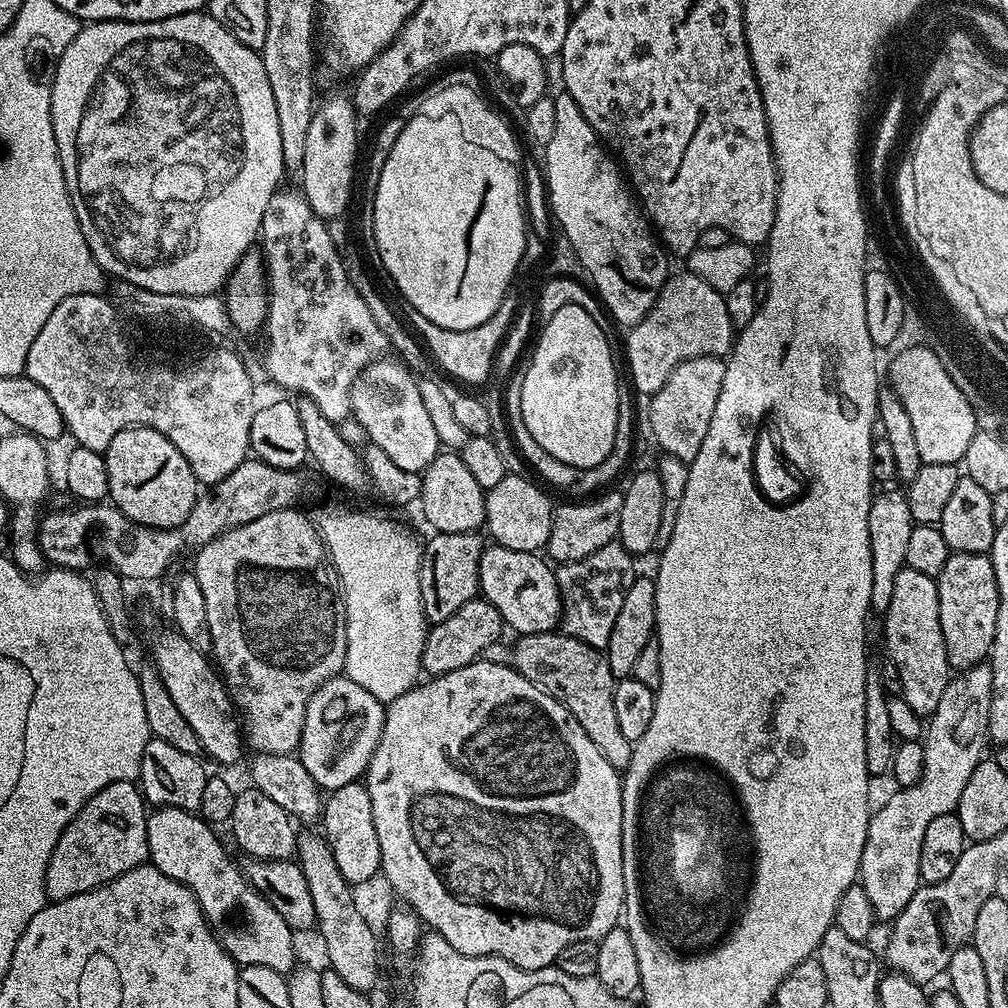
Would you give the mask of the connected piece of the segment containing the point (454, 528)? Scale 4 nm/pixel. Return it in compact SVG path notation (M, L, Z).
M452 450L441 451L439 456L430 462L420 477L420 499L418 508L424 511L424 520L432 527L433 533L462 534L475 532L485 527L484 505L485 489L474 482L470 470L466 470L466 462Z

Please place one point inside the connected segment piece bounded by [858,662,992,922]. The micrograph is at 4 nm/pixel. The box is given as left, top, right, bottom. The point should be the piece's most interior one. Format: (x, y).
(954, 737)

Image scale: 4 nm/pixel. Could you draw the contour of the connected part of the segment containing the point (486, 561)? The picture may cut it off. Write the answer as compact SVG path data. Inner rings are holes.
M493 543L485 547L478 570L479 595L502 614L505 625L520 636L551 632L560 622L560 591L553 565L543 555L510 550Z

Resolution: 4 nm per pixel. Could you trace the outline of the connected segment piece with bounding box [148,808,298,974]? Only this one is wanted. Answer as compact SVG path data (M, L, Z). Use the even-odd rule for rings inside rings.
M156 808L148 813L148 860L158 870L162 870L166 878L174 878L191 890L212 933L237 965L270 966L270 970L291 973L298 960L292 941L292 928L286 926L282 914L278 914L278 910L270 906L266 897L254 890L254 886L244 876L243 867L232 861L231 854L224 849L216 832L217 829L196 812L187 812L181 808Z

